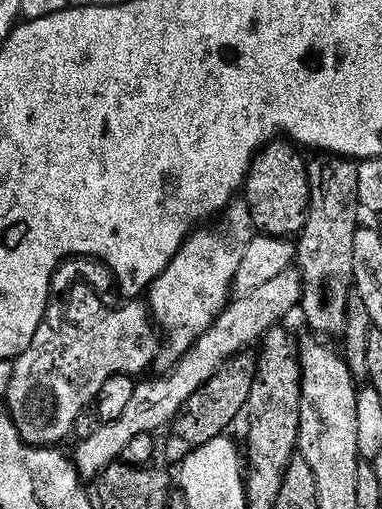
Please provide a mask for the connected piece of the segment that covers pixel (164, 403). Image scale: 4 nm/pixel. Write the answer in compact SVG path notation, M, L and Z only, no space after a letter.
M291 268L280 272L280 276L276 276L276 280L268 280L268 284L263 284L261 288L256 288L256 292L248 292L248 296L243 298L235 297L233 301L227 305L222 311L222 315L215 318L214 323L208 328L208 332L204 332L196 340L196 344L190 349L186 355L175 363L169 370L165 371L155 382L139 381L136 385L136 393L132 396L128 408L117 420L104 422L100 428L96 428L93 436L88 436L88 440L78 442L76 448L78 451L72 454L74 466L78 469L78 477L83 480L97 480L99 476L105 472L114 462L121 459L122 453L126 445L136 436L144 436L145 434L157 435L158 430L165 431L170 423L174 421L175 416L184 408L184 404L188 404L196 392L200 392L200 388L204 388L204 384L208 384L208 380L212 380L212 376L216 376L216 372L220 372L220 368L230 358L251 349L250 345L261 343L266 337L269 330L275 329L279 325L281 318L286 318L290 313L299 309L302 300L302 276L297 269Z

